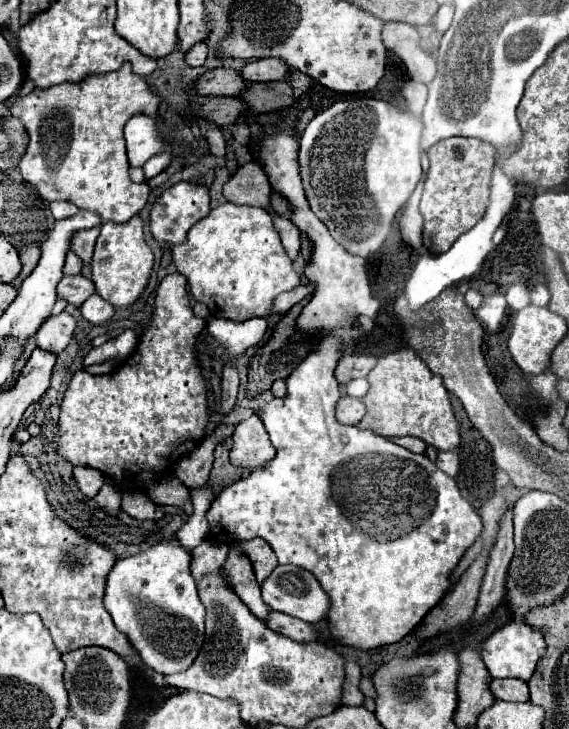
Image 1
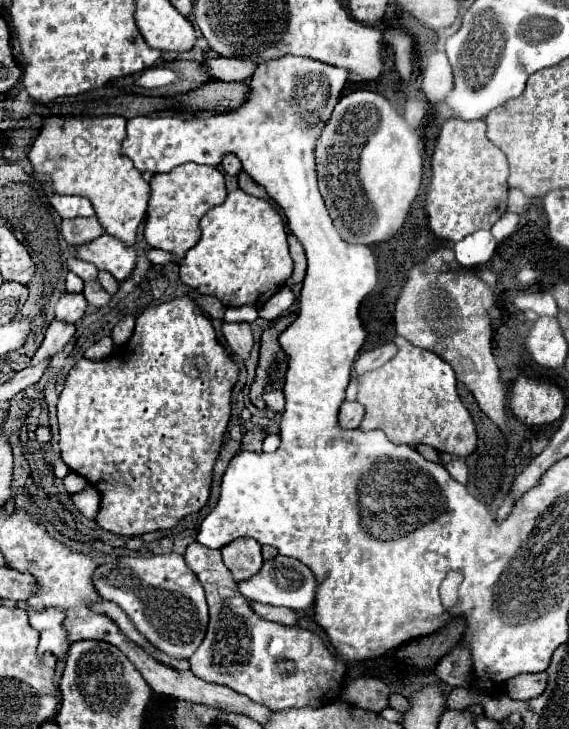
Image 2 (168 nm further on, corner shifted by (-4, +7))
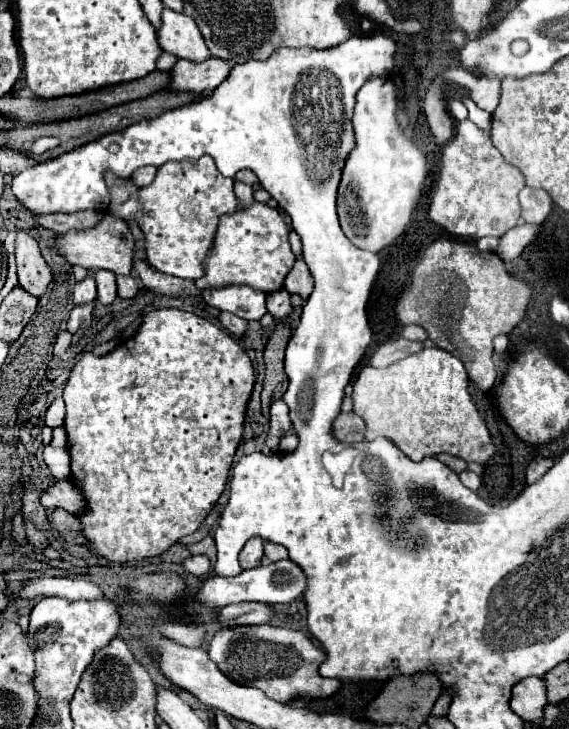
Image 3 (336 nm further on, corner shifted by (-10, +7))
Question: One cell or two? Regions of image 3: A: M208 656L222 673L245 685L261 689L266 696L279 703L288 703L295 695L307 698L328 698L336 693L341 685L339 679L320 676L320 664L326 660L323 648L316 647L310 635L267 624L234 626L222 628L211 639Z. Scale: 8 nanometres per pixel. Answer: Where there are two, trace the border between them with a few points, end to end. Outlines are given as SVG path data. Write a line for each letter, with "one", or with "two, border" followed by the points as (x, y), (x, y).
A: one

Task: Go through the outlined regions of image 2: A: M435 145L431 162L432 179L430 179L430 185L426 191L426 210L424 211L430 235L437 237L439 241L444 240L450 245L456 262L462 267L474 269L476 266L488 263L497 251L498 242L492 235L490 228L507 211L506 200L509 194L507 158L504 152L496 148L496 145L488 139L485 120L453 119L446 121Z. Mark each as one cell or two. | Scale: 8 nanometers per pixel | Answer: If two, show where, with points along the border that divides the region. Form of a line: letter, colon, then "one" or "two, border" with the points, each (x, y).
A: two, border (489, 230), (487, 228), (478, 228), (451, 246)

